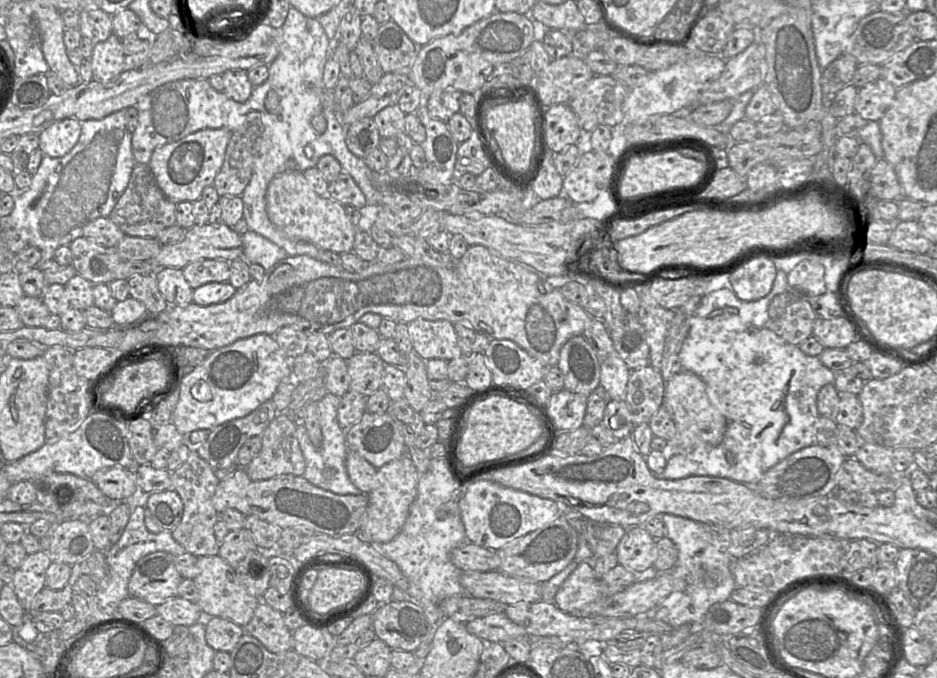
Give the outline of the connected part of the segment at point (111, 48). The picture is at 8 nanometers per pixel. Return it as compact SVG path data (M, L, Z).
M112 34L93 46L90 58L93 81L109 82L124 71L124 56L119 39Z

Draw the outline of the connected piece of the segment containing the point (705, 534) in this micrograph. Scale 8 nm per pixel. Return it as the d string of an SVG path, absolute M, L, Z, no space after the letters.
M664 514L661 519L666 528L666 537L672 540L678 549L675 566L680 566L680 577L687 577L687 586L684 590L668 596L653 611L653 617L679 628L701 621L713 604L730 599L737 587L732 574L732 561L735 559L716 545L711 531L700 522L671 514Z

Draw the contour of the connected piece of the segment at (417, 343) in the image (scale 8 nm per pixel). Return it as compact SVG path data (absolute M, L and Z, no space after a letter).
M417 319L407 326L413 349L422 359L449 361L464 356L451 322Z

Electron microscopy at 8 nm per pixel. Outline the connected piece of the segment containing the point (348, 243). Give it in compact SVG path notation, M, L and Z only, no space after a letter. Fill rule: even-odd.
M286 171L276 176L269 184L266 205L271 222L287 237L336 254L353 253L358 229L350 219L345 204L318 195L301 171Z

